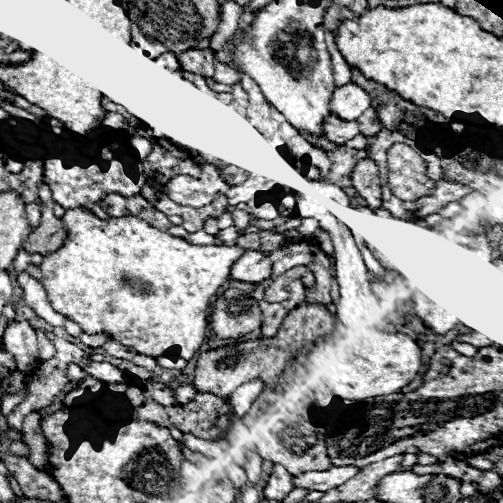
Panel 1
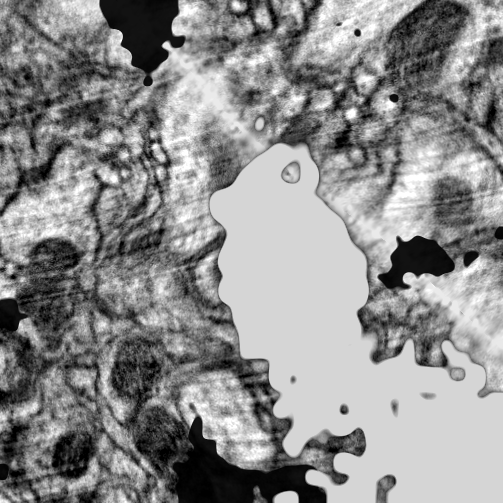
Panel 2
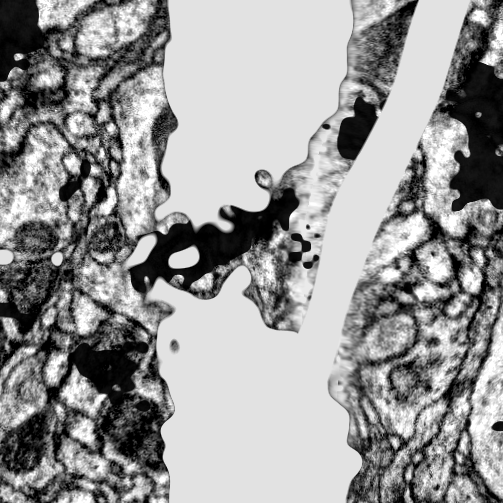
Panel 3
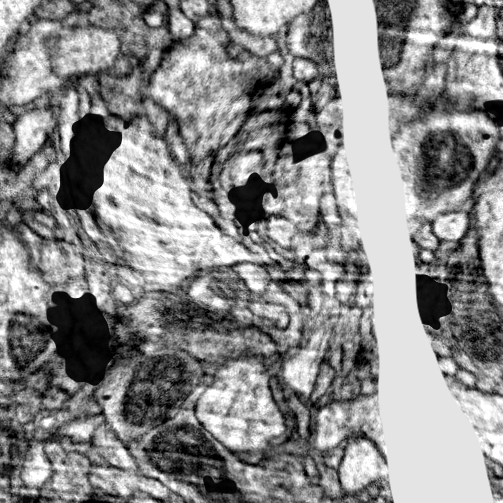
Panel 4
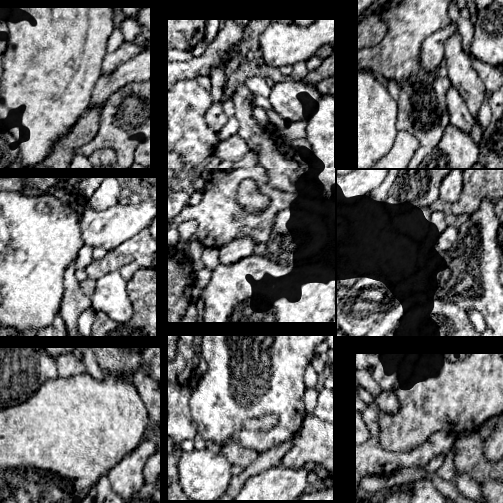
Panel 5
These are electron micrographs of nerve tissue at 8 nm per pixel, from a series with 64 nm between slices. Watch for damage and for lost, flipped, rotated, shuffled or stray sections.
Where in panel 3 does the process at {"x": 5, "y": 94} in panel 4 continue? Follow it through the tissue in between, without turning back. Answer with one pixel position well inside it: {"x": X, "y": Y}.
{"x": 110, "y": 30}

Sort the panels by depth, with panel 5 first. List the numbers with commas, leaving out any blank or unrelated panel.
5, 3, 2, 1, 4

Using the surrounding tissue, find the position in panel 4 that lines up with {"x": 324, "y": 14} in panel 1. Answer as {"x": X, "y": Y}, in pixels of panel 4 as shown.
{"x": 497, "y": 156}

